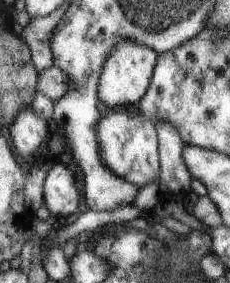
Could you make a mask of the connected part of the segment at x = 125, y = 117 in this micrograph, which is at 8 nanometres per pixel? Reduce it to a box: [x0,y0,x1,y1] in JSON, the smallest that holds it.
[96,107,160,187]

